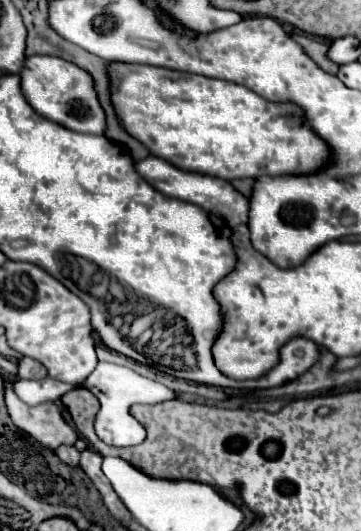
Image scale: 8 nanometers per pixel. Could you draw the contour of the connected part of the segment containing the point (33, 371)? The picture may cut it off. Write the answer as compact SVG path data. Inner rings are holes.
M22 358L18 362L18 378L44 378L46 376L46 368L34 360L34 358Z

